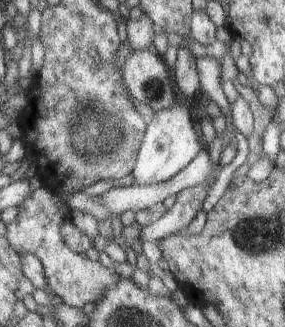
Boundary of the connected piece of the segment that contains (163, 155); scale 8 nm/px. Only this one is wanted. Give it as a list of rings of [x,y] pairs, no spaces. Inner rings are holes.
[[[178,99],[169,108],[157,111],[147,123],[141,137],[135,162],[131,168],[133,185],[150,185],[163,182],[187,166],[199,154],[205,144],[201,140],[197,122],[189,114],[189,110]]]

